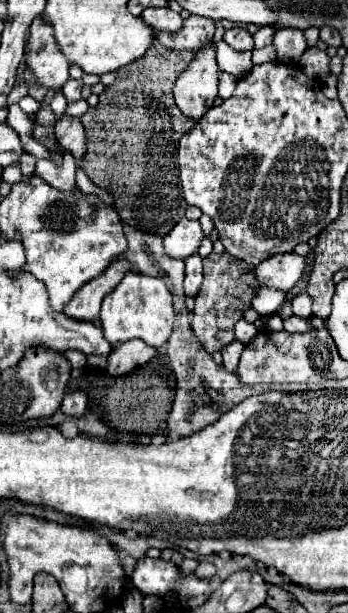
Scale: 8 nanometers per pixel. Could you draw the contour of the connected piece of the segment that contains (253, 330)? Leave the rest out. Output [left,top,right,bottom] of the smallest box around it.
[235,319,259,343]

